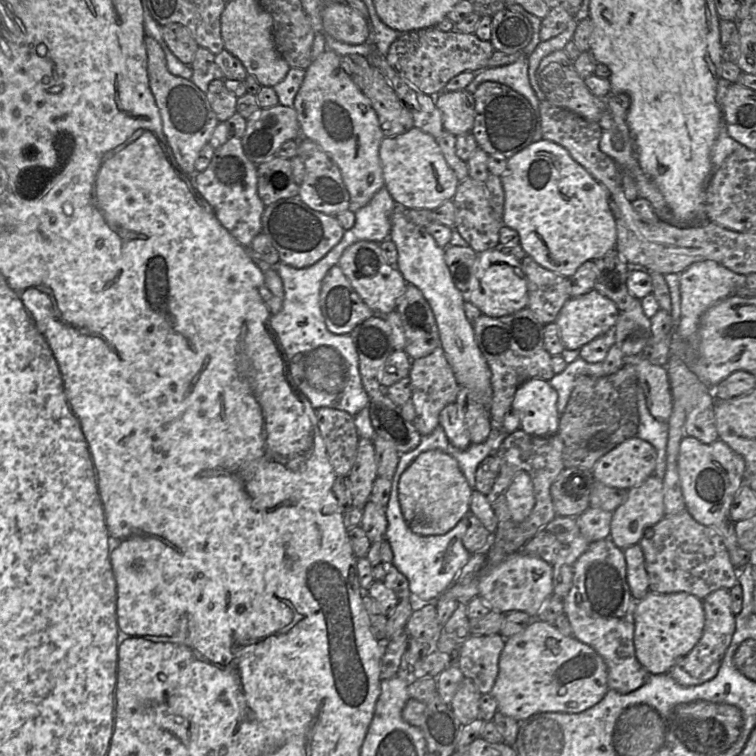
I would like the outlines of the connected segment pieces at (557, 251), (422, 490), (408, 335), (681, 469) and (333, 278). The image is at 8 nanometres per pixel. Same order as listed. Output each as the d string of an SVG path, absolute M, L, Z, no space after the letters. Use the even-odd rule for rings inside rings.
M539 140L507 160L502 175L503 225L516 231L520 246L543 268L570 278L587 261L594 261L616 248L617 230L606 189L559 144Z
M428 450L422 452L401 475L398 501L412 532L421 536L442 535L470 511L472 491L458 462L450 454Z
M407 284L396 310L404 330L404 351L411 360L426 357L440 346L433 312L418 288Z
M685 436L679 444L677 466L685 509L698 523L715 529L728 552L739 547L729 510L734 496L745 483L743 457L719 439L704 444L694 437Z
M338 265L330 268L322 281L320 308L327 329L336 335L349 335L356 326L375 315L351 286Z

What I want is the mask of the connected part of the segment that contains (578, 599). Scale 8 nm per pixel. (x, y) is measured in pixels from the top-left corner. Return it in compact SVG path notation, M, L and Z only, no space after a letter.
M610 538L591 542L573 564L571 588L562 599L573 636L592 647L607 666L607 684L610 690L628 694L640 688L649 674L635 655L634 600L626 580L623 550Z

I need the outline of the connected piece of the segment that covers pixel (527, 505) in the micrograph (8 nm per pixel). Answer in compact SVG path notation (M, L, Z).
M520 470L514 475L506 491L506 502L514 522L522 522L528 517L534 506L534 494L527 472Z

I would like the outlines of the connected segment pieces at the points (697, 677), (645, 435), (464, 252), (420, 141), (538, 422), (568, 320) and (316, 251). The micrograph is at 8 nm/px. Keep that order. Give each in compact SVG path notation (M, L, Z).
M726 588L717 589L707 595L702 602L705 613L703 634L695 647L668 672L682 686L700 685L717 675L736 630L736 618L731 610L730 590Z
M641 387L637 393L638 429L636 436L649 442L656 450L656 467L654 475L662 479L666 468L666 446L668 440L667 423L658 421L649 412L644 391Z
M448 246L444 250L444 260L449 269L450 276L455 287L466 293L471 287L471 280L474 274L474 263L477 258L469 246Z
M416 127L403 134L385 137L380 144L379 158L384 187L397 207L433 211L453 199L460 183L448 166L437 140Z
M532 378L518 387L511 408L517 413L524 432L533 436L550 436L558 431L557 400L557 391L548 381Z
M594 289L570 298L555 320L565 349L579 351L583 345L611 332L619 313L613 301Z
M298 195L266 206L262 215L262 233L270 238L277 250L279 263L295 268L318 262L341 241L344 232L335 216L313 210Z

